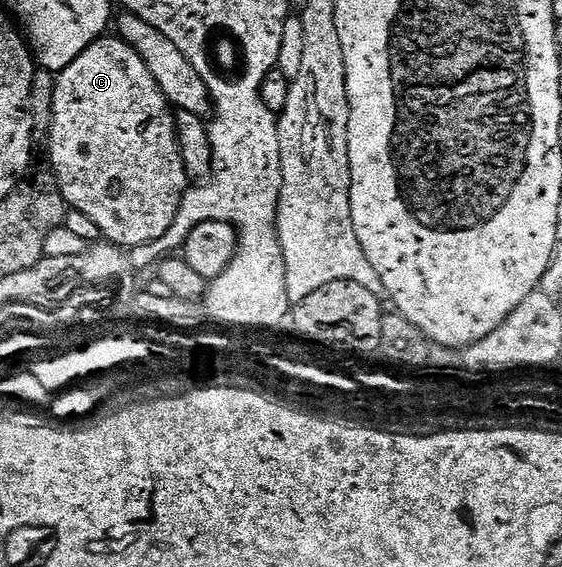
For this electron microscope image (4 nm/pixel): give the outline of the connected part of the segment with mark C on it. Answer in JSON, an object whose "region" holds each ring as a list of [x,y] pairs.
{"region":[[[104,36],[93,44],[89,44],[89,48],[85,48],[85,52],[81,52],[81,56],[77,56],[77,60],[73,60],[73,64],[69,64],[69,68],[58,71],[54,75],[54,82],[52,124],[49,131],[51,166],[55,169],[55,178],[59,181],[57,189],[63,195],[64,202],[72,211],[84,213],[89,220],[97,224],[102,237],[108,243],[120,248],[132,248],[161,239],[161,236],[168,232],[169,226],[173,224],[174,217],[177,216],[178,206],[189,186],[189,179],[185,164],[181,160],[173,107],[161,92],[157,80],[153,80],[153,72],[149,72],[149,68],[145,68],[145,60],[141,60],[141,56],[137,56],[137,52],[133,52],[133,48],[129,48],[129,44],[125,44],[117,36]]]}

